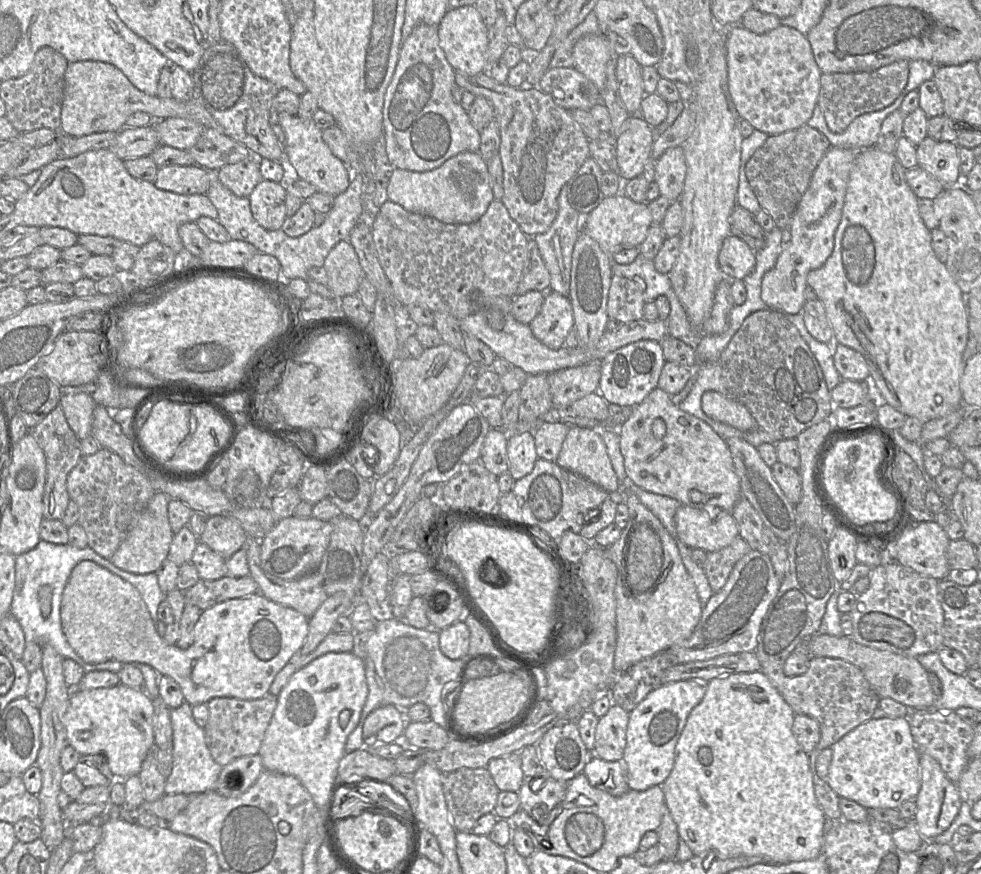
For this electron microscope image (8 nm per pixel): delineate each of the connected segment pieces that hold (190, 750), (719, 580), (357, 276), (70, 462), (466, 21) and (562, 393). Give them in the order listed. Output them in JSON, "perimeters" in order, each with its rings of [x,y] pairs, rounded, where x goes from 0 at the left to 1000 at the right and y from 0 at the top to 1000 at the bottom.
{"perimeters":[[[[188,802],[182,809],[174,811],[176,876],[169,891],[168,910],[199,908],[219,904],[226,876],[217,867],[209,849],[208,834],[202,831],[196,818],[196,808]]],[[[752,612],[741,626],[721,632],[717,652],[728,678],[737,673],[750,643],[766,629],[765,624]]],[[[355,275],[346,276],[335,287],[329,305],[334,316],[333,328],[343,340],[364,335],[371,312],[364,291]]],[[[58,463],[39,486],[31,491],[30,495],[44,515],[47,525],[44,592],[49,595],[63,595],[71,573],[68,546],[84,523],[83,503],[69,486],[61,463]]],[[[483,6],[457,10],[446,27],[448,51],[464,81],[485,86],[496,80],[497,31]]],[[[612,414],[558,428],[564,466],[576,467],[601,450],[611,449],[612,430]]]]}

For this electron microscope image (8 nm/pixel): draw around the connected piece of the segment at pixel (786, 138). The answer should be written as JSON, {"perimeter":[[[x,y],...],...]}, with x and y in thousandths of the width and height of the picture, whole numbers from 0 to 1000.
{"perimeter":[[[823,141],[798,151],[785,154],[760,186],[762,208],[777,239],[788,249],[792,260],[805,262],[807,247],[823,217],[829,197],[846,168],[843,157]]]}

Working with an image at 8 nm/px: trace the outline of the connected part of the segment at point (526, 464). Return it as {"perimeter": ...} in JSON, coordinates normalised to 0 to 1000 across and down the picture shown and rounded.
{"perimeter":[[[543,495],[519,497],[517,523],[518,539],[525,550],[539,542],[548,524]]]}

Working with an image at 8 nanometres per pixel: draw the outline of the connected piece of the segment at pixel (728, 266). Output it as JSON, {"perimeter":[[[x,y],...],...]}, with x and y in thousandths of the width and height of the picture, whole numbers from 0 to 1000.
{"perimeter":[[[744,268],[737,275],[732,300],[740,317],[757,320],[770,305],[770,288],[759,276]]]}

